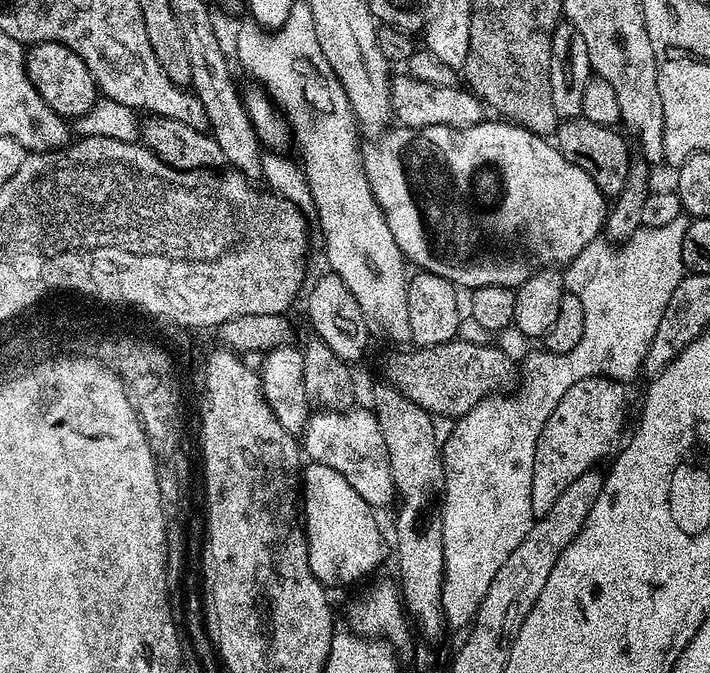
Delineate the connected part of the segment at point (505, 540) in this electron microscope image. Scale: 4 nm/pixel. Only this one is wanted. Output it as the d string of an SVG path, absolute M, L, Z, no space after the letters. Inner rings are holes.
M683 219L675 220L661 228L646 228L638 229L634 236L631 236L628 241L621 243L619 247L612 242L593 242L588 245L586 251L577 259L571 261L570 269L572 268L572 276L576 279L574 290L578 294L578 298L582 298L582 310L586 310L588 315L588 325L586 330L582 330L582 342L578 342L578 346L574 346L574 350L570 350L565 356L553 356L551 354L543 354L544 356L528 356L522 360L522 368L528 371L528 377L515 389L516 396L508 396L512 394L493 394L486 397L482 402L470 410L466 415L459 417L458 424L460 428L456 428L452 432L452 437L449 440L445 439L442 444L444 454L444 494L442 497L442 511L444 514L444 619L452 622L452 620L468 620L467 622L475 621L476 606L482 602L482 598L486 594L486 590L490 590L490 582L494 578L494 574L498 574L500 565L506 562L506 558L512 551L522 542L525 532L528 532L534 523L534 517L531 510L531 468L532 468L532 452L537 449L540 428L546 425L546 420L553 414L555 404L562 400L562 396L566 394L566 390L570 389L580 379L594 378L598 374L618 374L616 372L632 372L638 366L643 365L644 355L646 350L650 350L650 342L654 338L655 332L658 331L658 322L662 322L662 314L666 314L666 302L670 302L670 294L674 294L674 286L678 282L682 282L682 278L686 275L686 269L682 262L682 238L684 237L685 221Z

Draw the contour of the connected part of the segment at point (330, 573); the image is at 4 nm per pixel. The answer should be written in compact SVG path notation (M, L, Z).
M309 463L302 472L302 524L308 538L308 561L325 586L352 584L372 572L384 556L384 536L380 533L377 513L330 466Z

